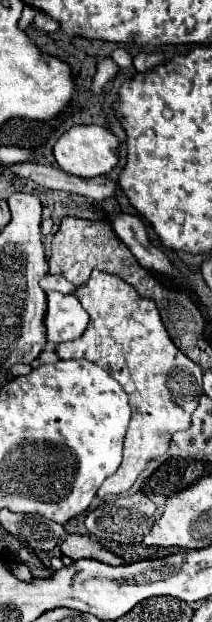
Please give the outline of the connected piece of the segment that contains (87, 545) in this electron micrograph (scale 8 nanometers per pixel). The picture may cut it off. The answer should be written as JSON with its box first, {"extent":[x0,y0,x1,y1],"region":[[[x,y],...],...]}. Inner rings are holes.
{"extent":[61,534,125,566],"region":[[[69,534],[61,544],[61,552],[63,552],[63,556],[67,556],[71,560],[93,558],[93,560],[99,560],[99,562],[111,564],[111,566],[125,564],[123,558],[107,552],[97,540],[93,540],[89,536],[79,536],[79,534]]]}

